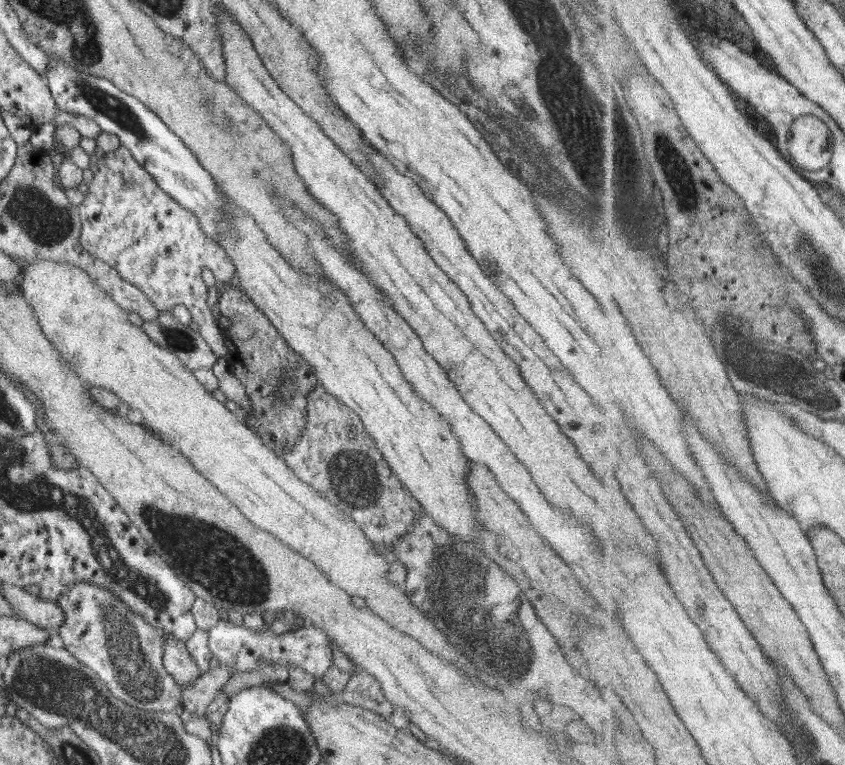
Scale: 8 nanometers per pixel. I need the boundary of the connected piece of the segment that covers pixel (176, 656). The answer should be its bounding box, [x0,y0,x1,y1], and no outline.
[163,634,204,687]

